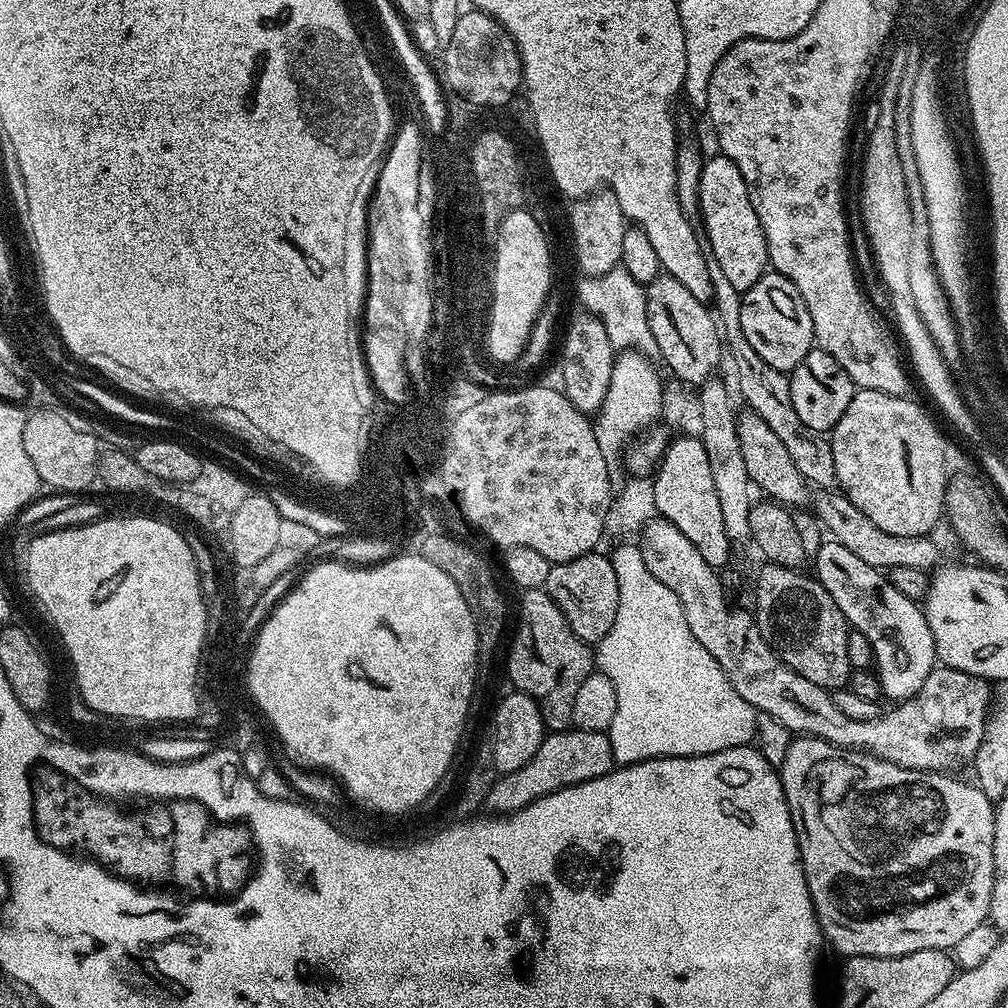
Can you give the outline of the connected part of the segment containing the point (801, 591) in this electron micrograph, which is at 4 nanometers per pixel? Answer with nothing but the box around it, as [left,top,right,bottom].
[756,563,852,690]

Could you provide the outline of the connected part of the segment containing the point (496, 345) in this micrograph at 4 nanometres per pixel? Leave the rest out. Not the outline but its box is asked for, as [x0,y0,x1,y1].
[492,210,554,362]

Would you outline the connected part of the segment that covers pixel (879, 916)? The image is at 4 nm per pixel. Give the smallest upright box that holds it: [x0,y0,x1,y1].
[778,735,996,958]

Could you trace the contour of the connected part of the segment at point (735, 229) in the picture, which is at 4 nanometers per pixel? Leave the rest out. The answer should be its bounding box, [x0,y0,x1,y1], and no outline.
[699,154,769,293]

